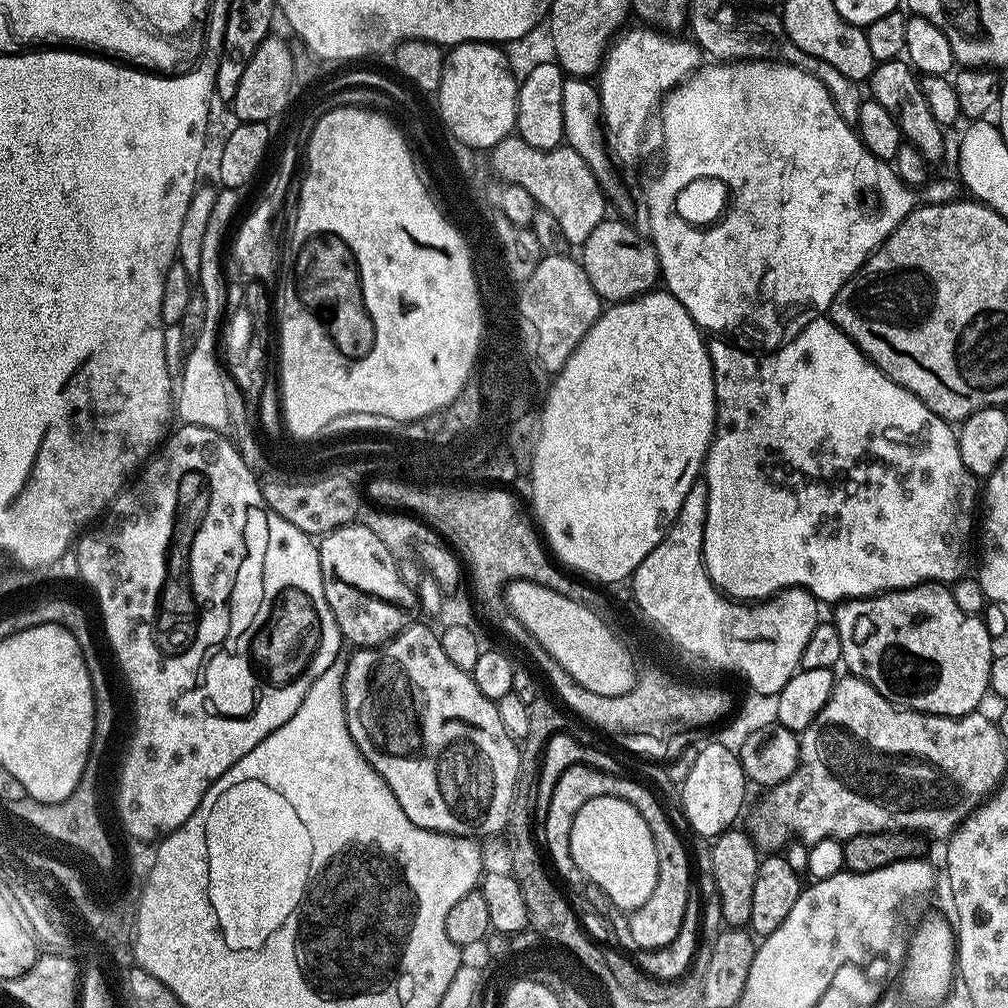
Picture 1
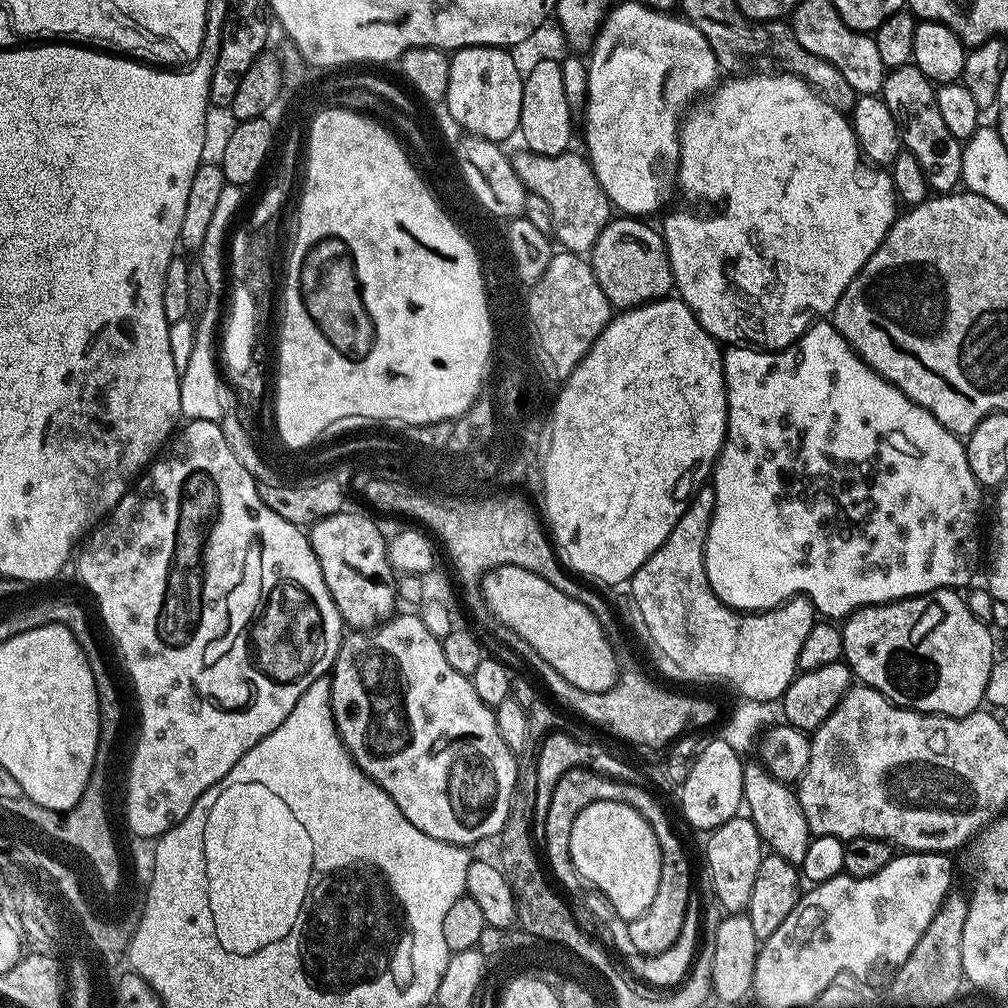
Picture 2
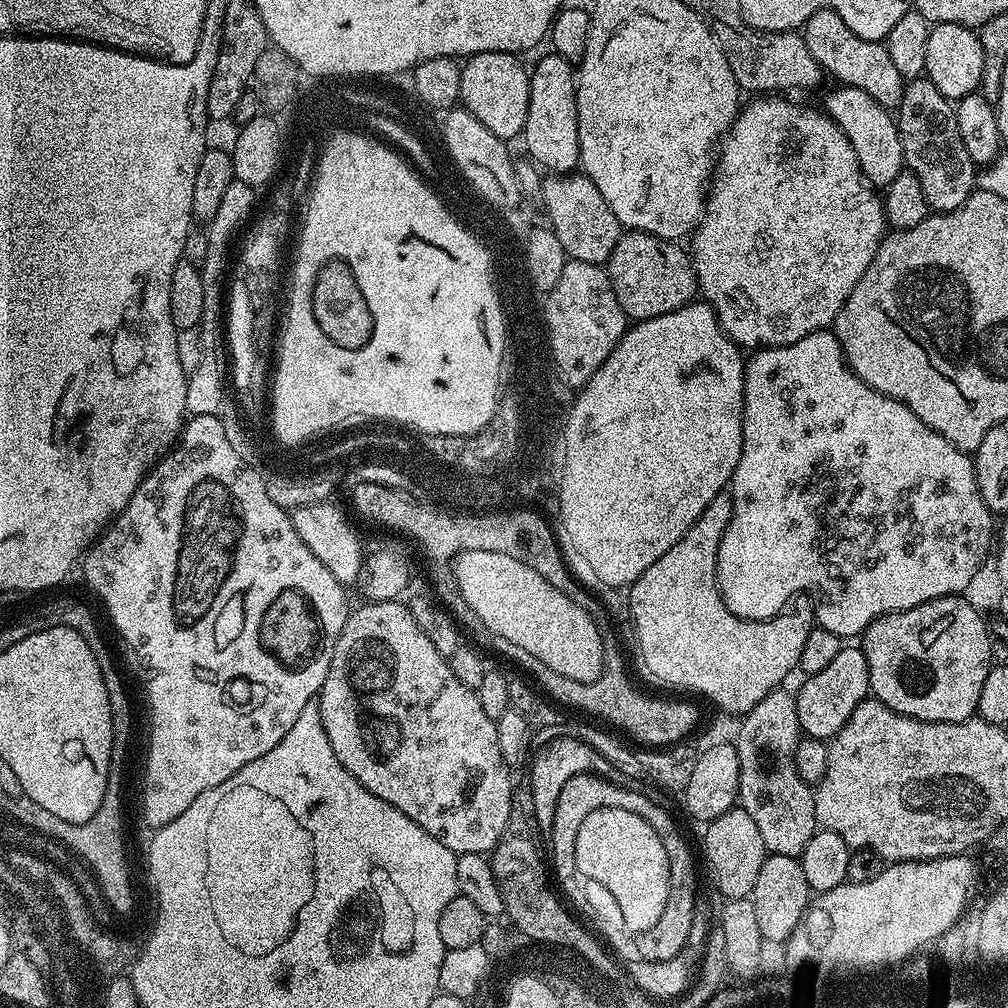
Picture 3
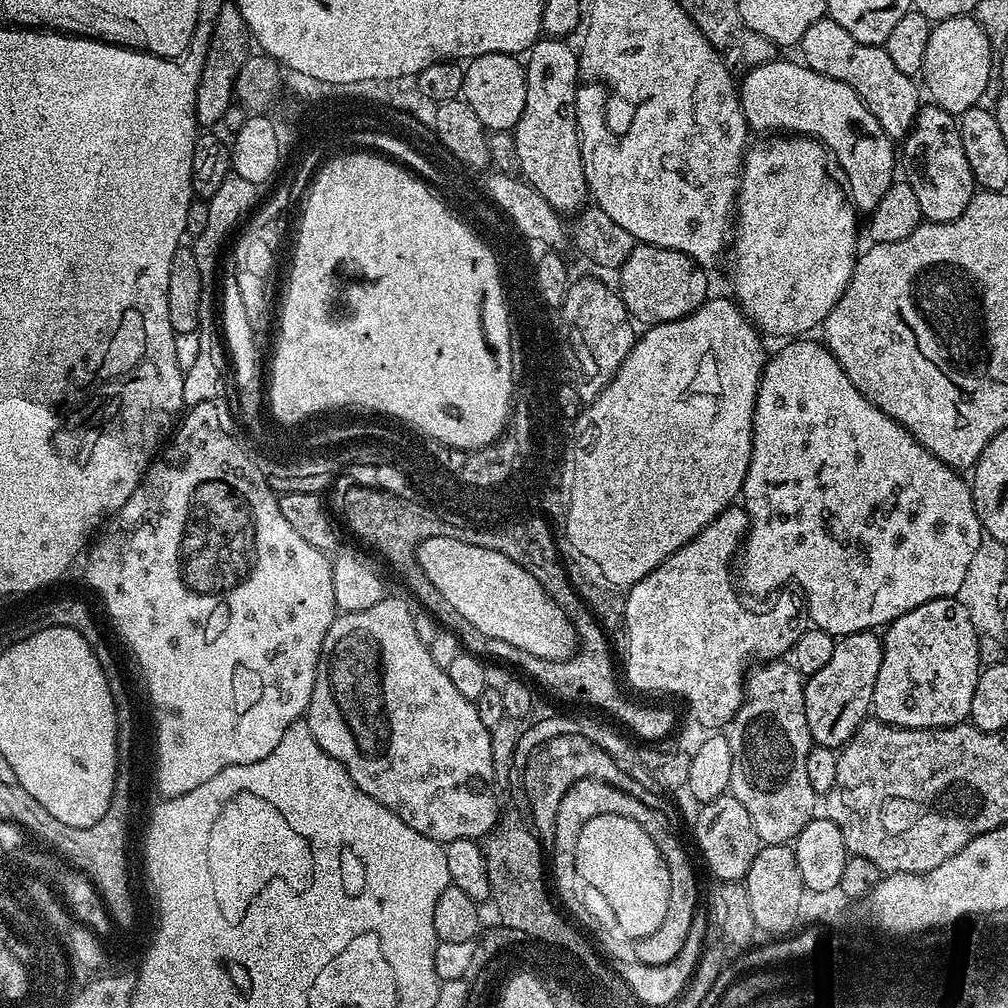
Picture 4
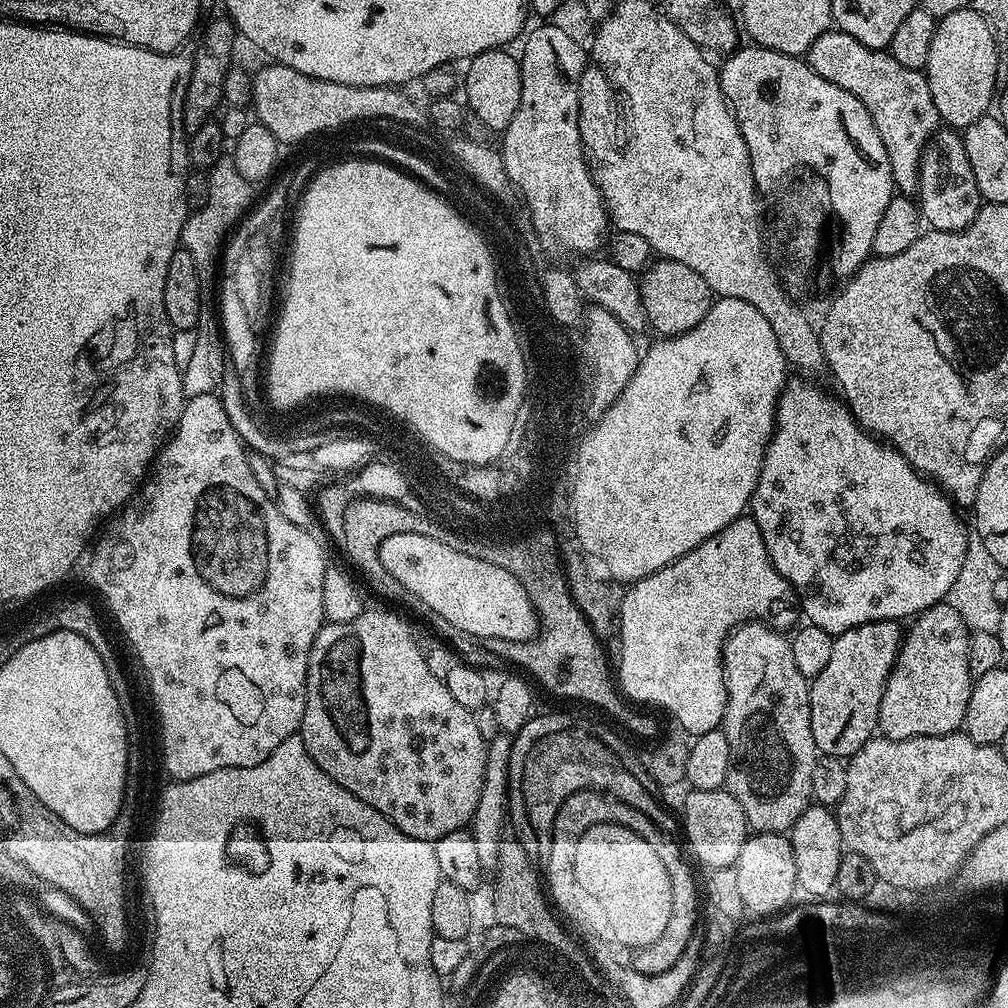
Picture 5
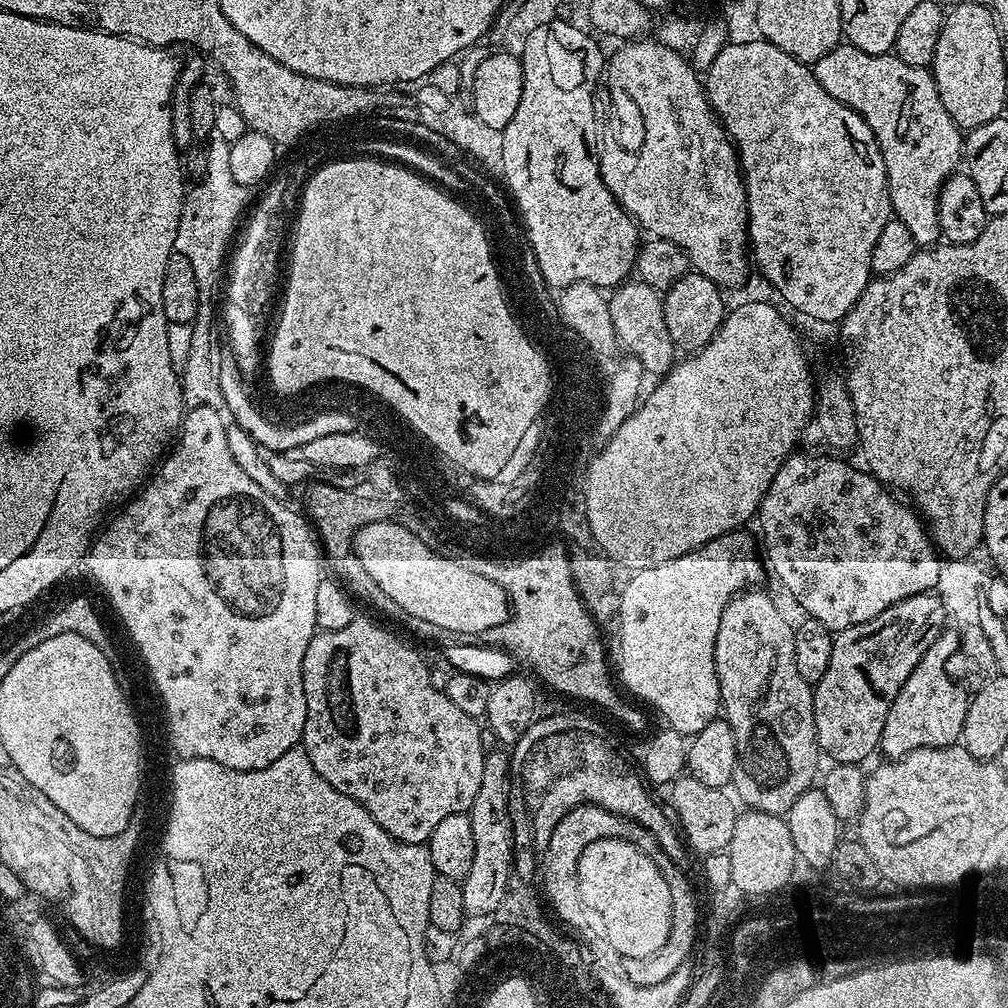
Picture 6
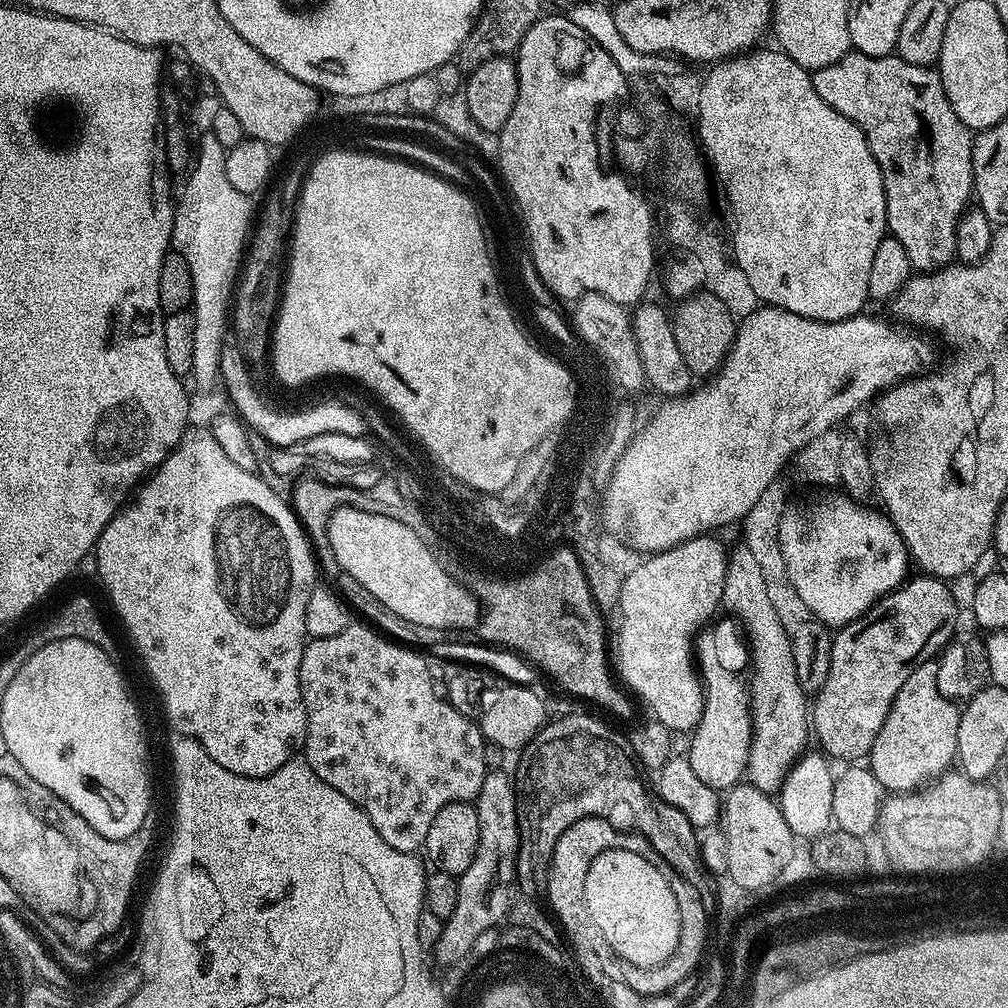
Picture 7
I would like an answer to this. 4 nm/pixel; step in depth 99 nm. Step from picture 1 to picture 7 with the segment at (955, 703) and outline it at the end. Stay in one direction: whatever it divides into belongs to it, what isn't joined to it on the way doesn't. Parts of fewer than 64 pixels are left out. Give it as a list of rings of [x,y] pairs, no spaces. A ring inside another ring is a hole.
[[[930,659],[918,666],[902,682],[902,690],[898,690],[890,714],[886,714],[886,722],[882,722],[882,730],[878,730],[878,738],[874,738],[874,746],[866,757],[867,767],[878,778],[881,789],[903,794],[939,780],[956,760],[959,721],[960,708],[939,693],[937,661]]]

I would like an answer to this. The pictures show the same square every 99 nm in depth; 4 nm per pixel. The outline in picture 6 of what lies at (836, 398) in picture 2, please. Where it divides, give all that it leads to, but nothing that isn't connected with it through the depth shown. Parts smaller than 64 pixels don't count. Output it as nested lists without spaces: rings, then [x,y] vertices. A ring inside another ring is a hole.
[[[793,454],[786,457],[778,470],[778,474],[774,474],[774,482],[770,482],[770,490],[766,490],[766,494],[760,503],[758,521],[760,520],[760,532],[764,535],[762,552],[766,557],[767,567],[770,569],[771,575],[773,572],[784,583],[785,590],[794,599],[800,600],[800,608],[804,611],[803,615],[822,622],[822,626],[826,626],[832,629],[833,633],[837,633],[846,630],[850,626],[858,626],[862,622],[870,622],[870,618],[878,618],[878,614],[882,614],[882,610],[886,610],[914,594],[932,592],[938,582],[942,557],[936,545],[932,543],[932,538],[928,534],[923,519],[907,503],[904,505],[900,501],[903,499],[895,491],[889,490],[867,471],[861,470],[859,472],[858,469],[851,468],[844,461],[844,458],[836,458],[840,460],[823,460],[820,456],[800,455]]]

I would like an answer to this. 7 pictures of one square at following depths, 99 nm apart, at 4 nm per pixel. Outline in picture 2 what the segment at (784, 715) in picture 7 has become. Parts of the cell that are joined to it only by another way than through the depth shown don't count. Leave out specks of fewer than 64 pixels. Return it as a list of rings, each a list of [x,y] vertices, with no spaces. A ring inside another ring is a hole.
[[[749,761],[743,774],[744,801],[746,808],[749,808],[749,817],[755,822],[760,839],[775,855],[799,866],[802,858],[806,858],[806,846],[812,836],[800,797],[793,789],[789,789],[791,787],[785,781],[773,777],[763,763],[756,762]]]

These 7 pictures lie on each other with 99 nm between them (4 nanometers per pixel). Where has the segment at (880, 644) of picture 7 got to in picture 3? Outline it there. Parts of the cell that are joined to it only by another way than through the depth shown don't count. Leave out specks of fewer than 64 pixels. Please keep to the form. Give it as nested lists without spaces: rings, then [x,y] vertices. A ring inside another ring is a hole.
[[[841,647],[826,670],[818,670],[818,674],[807,677],[803,682],[805,684],[794,692],[801,733],[814,740],[831,741],[857,705],[869,695],[868,667],[863,647]]]

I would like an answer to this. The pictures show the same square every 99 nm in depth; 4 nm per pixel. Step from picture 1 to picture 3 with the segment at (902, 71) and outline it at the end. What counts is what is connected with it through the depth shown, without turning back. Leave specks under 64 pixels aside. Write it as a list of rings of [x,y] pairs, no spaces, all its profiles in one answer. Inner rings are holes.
[[[912,78],[905,83],[900,102],[894,109],[894,119],[907,171],[918,178],[929,209],[933,213],[953,212],[974,191],[978,175],[978,168],[972,165],[974,157],[962,142],[953,101],[945,98],[934,82]]]

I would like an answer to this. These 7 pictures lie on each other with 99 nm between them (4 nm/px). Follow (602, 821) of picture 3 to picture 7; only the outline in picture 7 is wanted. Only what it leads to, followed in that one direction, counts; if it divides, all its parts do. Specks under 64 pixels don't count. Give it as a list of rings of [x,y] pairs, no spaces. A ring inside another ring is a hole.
[[[606,850],[590,862],[590,870],[586,870],[585,882],[586,909],[590,915],[596,916],[598,930],[602,930],[607,941],[610,942],[615,955],[626,963],[633,963],[638,967],[656,967],[670,954],[674,954],[674,946],[678,946],[678,901],[674,898],[674,893],[658,874],[646,858],[641,858],[638,854],[630,854],[630,850]]]

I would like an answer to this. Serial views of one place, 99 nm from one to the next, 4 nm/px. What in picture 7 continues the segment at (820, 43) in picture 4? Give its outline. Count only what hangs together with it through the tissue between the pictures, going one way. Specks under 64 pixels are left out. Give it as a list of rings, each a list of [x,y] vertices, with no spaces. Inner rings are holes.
[[[852,50],[838,62],[830,62],[830,66],[822,66],[819,70],[813,72],[812,81],[814,82],[814,90],[818,90],[818,98],[822,98],[822,102],[826,102],[826,106],[834,106],[834,110],[838,110],[838,114],[842,114],[842,118],[850,118],[850,122],[854,122],[858,126],[858,130],[862,130],[862,134],[870,146],[870,154],[874,154],[874,158],[882,170],[882,182],[884,183],[884,193],[886,194],[888,232],[894,238],[898,238],[898,242],[902,242],[913,269],[917,273],[923,274],[935,272],[938,268],[947,268],[949,264],[956,260],[958,222],[974,200],[974,189],[972,186],[972,141],[974,132],[973,129],[964,125],[962,118],[958,118],[954,114],[954,106],[950,106],[950,102],[946,98],[946,90],[940,81],[939,71],[935,67],[923,68],[922,66],[914,66],[910,62],[900,59],[895,54],[890,56],[867,56]]]

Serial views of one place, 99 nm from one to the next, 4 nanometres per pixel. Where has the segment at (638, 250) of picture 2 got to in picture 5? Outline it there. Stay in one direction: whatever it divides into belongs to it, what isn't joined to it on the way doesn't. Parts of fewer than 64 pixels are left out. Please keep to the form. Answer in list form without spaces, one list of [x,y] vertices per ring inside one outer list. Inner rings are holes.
[[[657,259],[649,263],[638,281],[647,327],[656,331],[655,335],[660,338],[681,336],[698,326],[698,322],[706,318],[714,299],[714,293],[710,286],[706,286],[702,274],[694,274],[694,270],[690,270],[690,266],[682,266],[682,262]]]

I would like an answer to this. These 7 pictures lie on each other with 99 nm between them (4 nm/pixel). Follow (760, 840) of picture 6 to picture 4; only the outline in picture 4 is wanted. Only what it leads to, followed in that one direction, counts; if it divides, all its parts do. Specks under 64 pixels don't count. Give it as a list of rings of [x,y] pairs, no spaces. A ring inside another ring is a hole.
[[[765,844],[750,862],[750,870],[743,886],[750,898],[754,922],[761,933],[769,932],[772,938],[786,937],[799,925],[798,905],[804,889],[802,874],[798,874],[795,847],[787,844]]]

